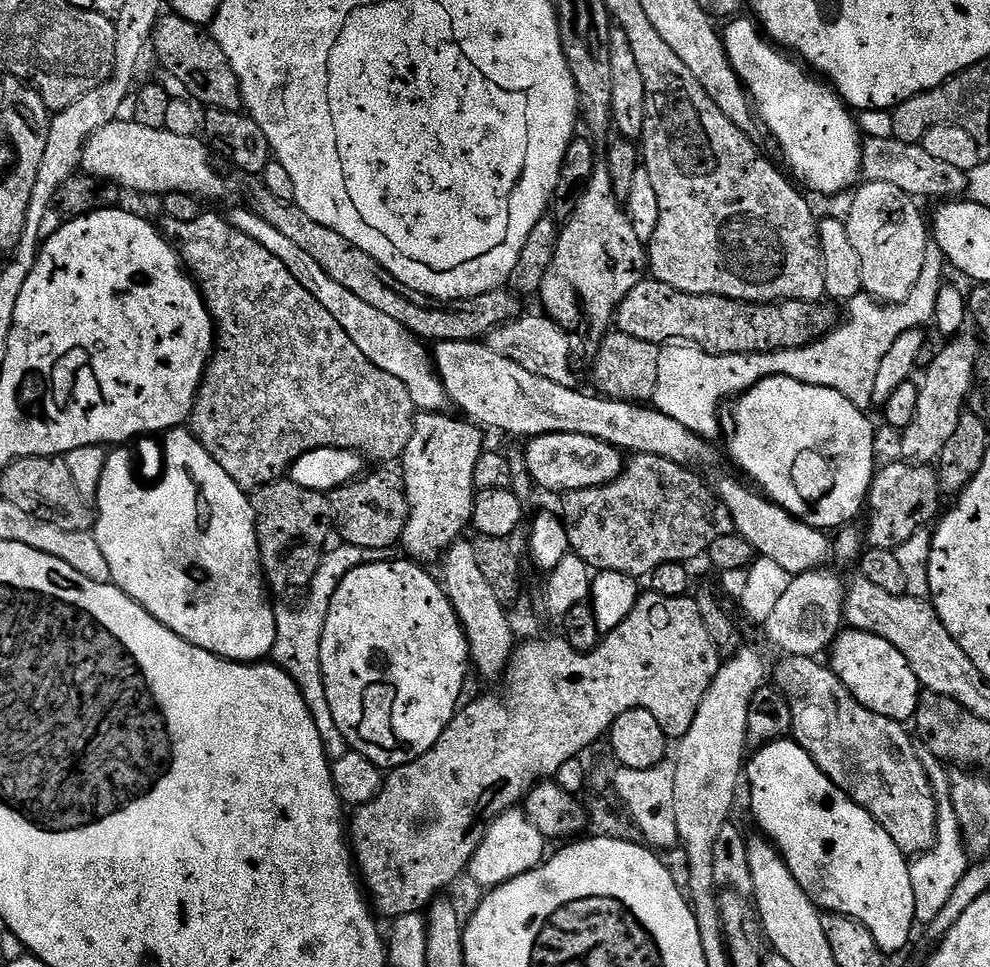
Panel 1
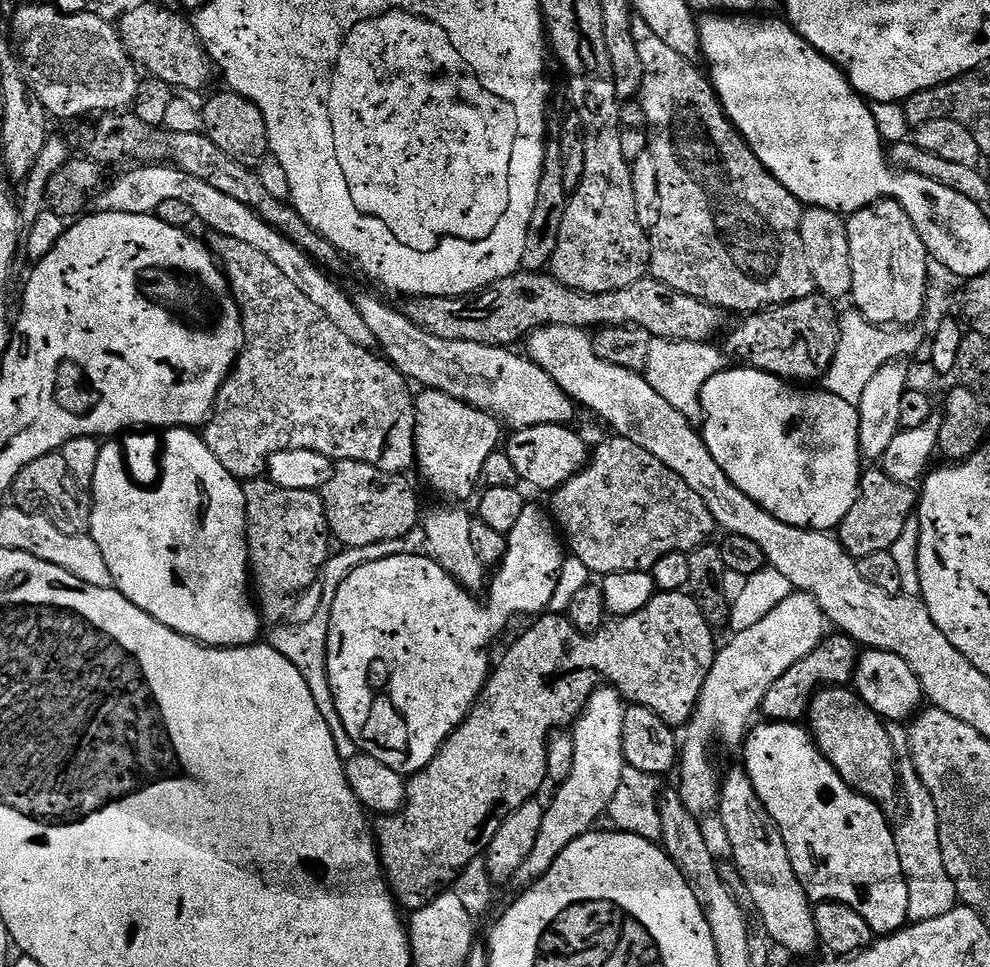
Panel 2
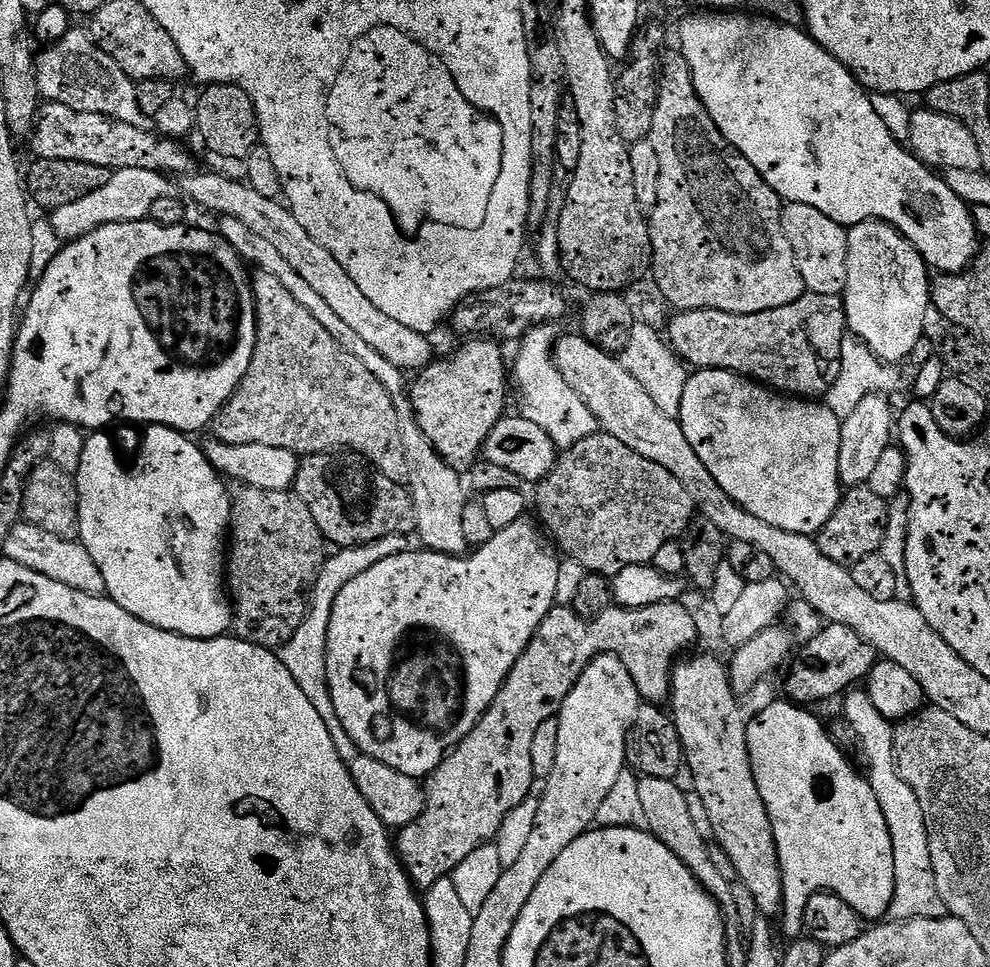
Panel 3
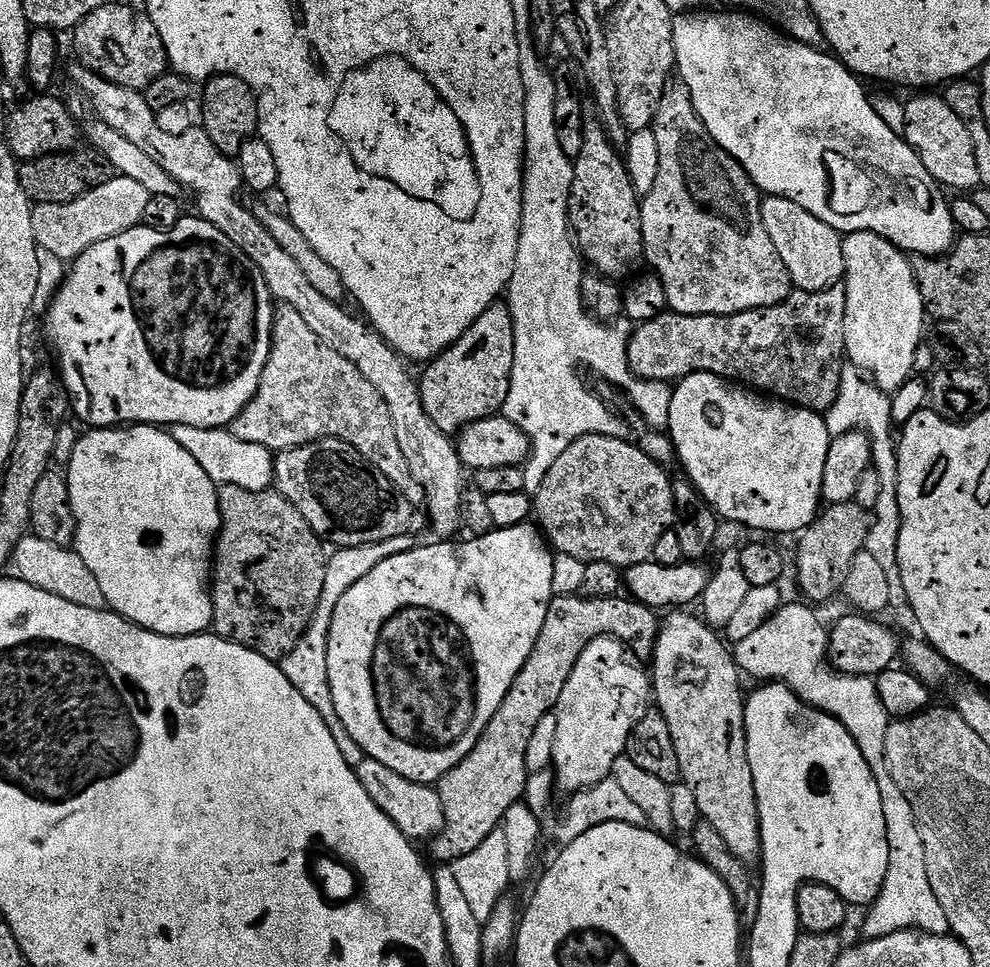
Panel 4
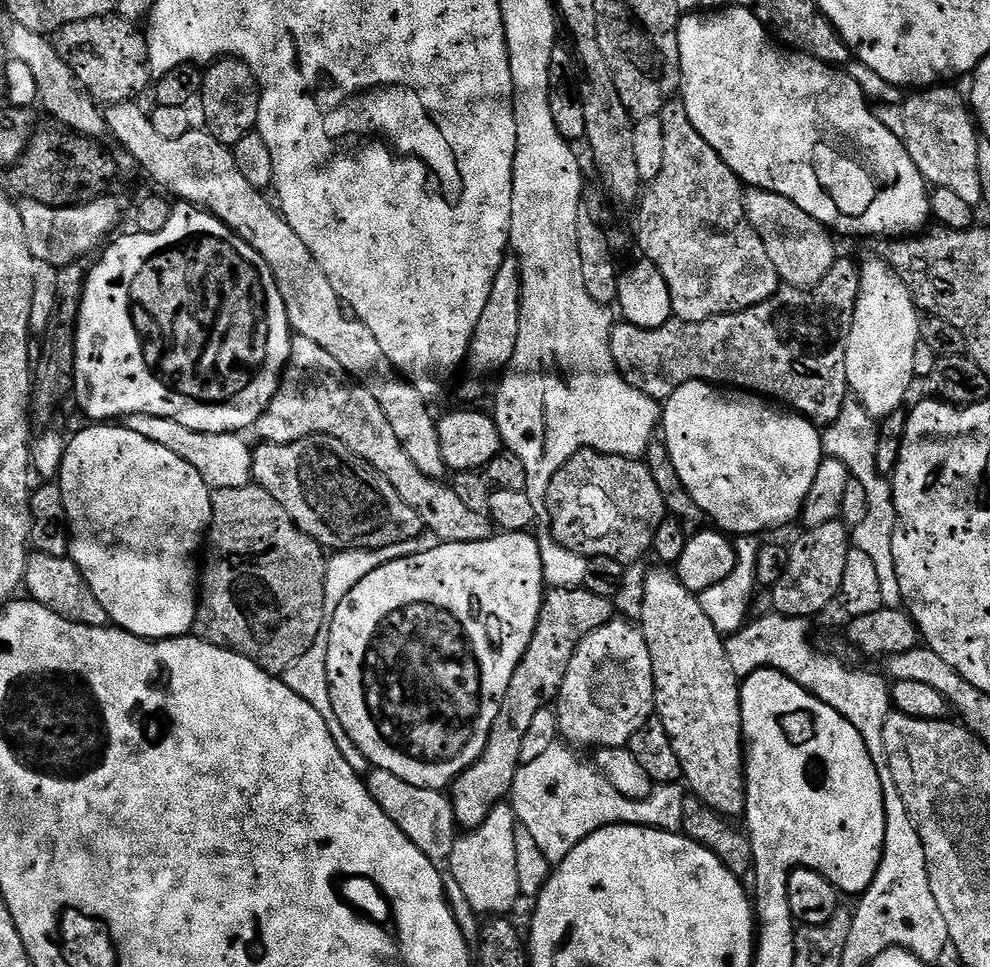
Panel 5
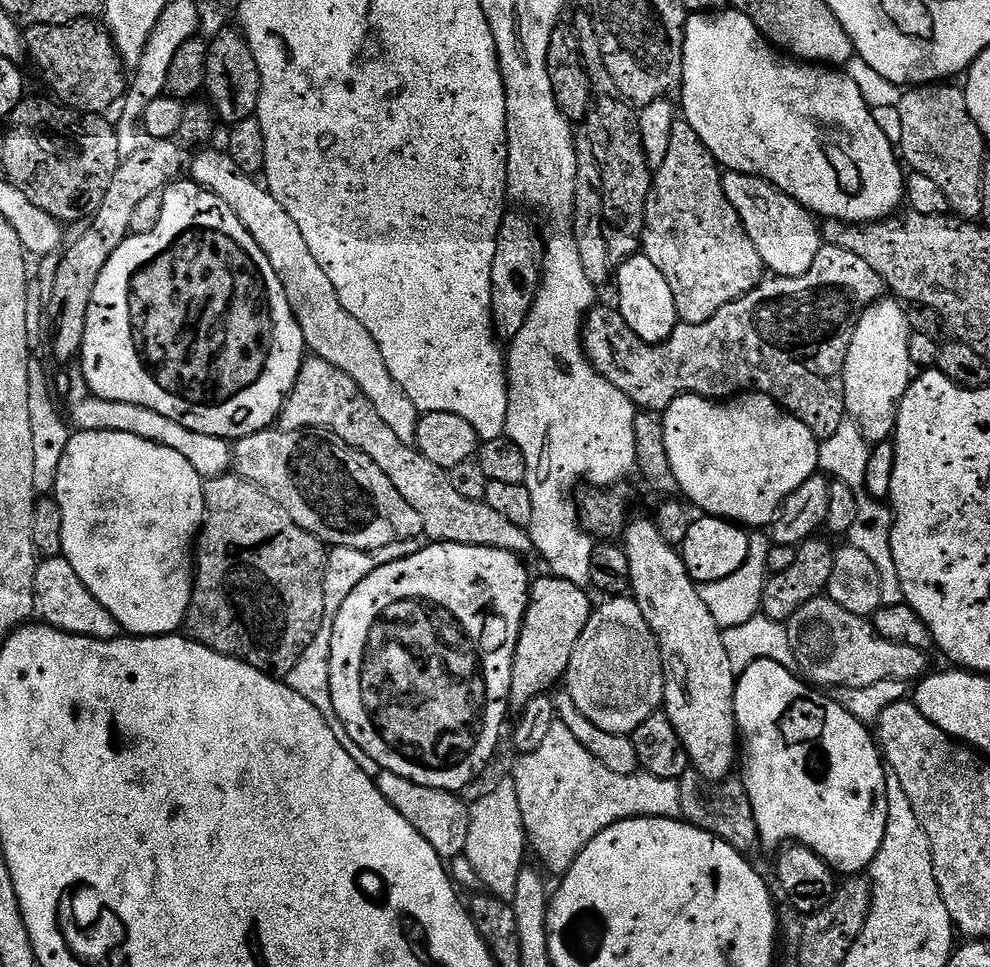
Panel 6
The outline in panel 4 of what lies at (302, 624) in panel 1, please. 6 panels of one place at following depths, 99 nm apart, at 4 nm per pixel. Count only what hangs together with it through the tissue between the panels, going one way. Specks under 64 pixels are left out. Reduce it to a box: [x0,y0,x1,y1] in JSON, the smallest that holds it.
[279,536,421,769]

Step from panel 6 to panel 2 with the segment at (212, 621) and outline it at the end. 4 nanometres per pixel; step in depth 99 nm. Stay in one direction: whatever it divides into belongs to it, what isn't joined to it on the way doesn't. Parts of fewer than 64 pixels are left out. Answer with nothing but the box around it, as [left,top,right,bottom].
[243,478,330,622]

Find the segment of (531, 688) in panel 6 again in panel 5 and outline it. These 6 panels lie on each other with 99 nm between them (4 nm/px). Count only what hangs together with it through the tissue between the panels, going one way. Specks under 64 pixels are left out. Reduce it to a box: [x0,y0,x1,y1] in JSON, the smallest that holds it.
[450,588,614,830]

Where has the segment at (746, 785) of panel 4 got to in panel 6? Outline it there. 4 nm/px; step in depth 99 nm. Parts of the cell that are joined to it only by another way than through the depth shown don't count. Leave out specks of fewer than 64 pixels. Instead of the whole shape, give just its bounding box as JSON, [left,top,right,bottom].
[622,519,738,782]

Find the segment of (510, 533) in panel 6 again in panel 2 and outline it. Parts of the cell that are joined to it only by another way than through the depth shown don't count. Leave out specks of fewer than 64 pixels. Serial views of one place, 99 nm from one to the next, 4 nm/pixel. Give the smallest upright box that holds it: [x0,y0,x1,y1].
[202,234,416,482]

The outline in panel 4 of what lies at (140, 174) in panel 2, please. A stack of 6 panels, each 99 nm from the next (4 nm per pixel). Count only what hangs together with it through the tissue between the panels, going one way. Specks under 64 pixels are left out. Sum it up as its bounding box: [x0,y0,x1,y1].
[32,174,152,262]

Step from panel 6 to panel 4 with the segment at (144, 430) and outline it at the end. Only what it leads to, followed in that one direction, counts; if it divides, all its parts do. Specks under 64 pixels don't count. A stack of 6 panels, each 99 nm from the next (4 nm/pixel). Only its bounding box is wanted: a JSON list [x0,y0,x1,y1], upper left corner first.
[170,425,276,492]

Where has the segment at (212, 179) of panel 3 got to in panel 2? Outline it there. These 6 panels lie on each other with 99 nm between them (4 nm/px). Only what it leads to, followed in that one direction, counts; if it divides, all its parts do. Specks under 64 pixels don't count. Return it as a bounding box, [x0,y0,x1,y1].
[354,296,573,429]

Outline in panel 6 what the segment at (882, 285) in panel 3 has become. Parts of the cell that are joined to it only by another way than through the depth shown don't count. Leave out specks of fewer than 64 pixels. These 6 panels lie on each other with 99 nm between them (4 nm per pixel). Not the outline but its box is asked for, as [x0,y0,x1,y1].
[844,298,914,445]

